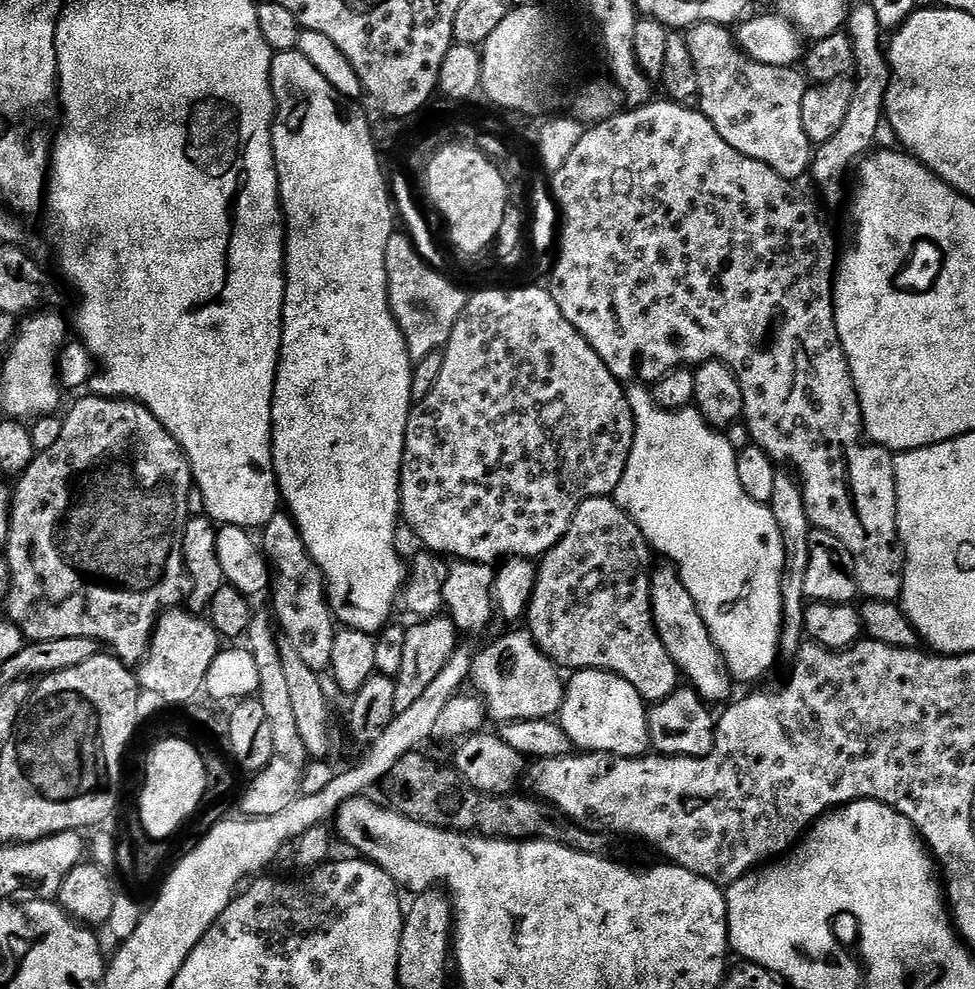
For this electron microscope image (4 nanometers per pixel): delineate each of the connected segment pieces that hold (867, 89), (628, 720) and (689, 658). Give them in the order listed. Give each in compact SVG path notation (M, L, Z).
M864 2L848 13L846 31L852 43L854 61L854 98L850 98L850 110L842 122L842 130L838 130L831 138L819 144L812 157L810 169L811 179L816 179L820 192L828 204L845 203L844 179L848 171L855 169L865 156L876 148L874 134L878 126L886 120L884 99L888 93L888 83L892 80L892 69L888 67L885 45L880 44L882 29L878 22L878 14L871 2Z
M596 668L576 670L567 677L564 701L558 713L560 729L568 736L568 741L584 752L609 752L612 756L635 758L649 751L648 708L645 700L626 682L626 678L614 672L600 672Z
M657 567L652 574L652 613L654 626L662 638L662 646L666 646L670 658L682 673L683 679L695 688L701 698L706 702L724 699L727 701L729 699L727 696L731 694L734 687L734 681L728 674L722 654L712 641L706 622L694 598L690 598L690 590L686 590L680 573L675 567L667 567Z

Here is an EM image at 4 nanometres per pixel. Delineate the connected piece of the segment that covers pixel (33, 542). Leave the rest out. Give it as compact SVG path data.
M84 394L80 401L63 417L61 438L45 452L39 453L34 462L15 481L16 488L11 489L12 513L8 543L3 545L2 556L8 562L8 575L12 578L12 589L6 605L7 619L20 628L25 641L41 644L54 638L90 638L104 644L123 664L138 666L148 654L152 645L152 631L156 621L170 608L181 603L186 588L184 555L182 554L182 534L188 523L188 495L194 491L192 467L186 454L180 449L180 443L171 436L154 418L154 414L138 400L114 400L110 396Z

